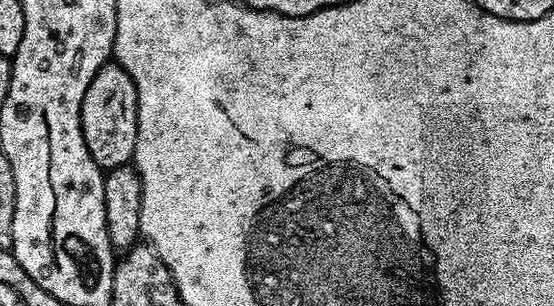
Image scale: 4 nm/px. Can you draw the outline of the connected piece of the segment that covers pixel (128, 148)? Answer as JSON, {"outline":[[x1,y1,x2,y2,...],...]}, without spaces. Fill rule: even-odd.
{"outline":[[109,62,94,74,90,86,86,86,86,98,82,98,80,121,84,141,102,170,117,168,135,157,138,142,138,94,137,85,127,70,115,62]]}

